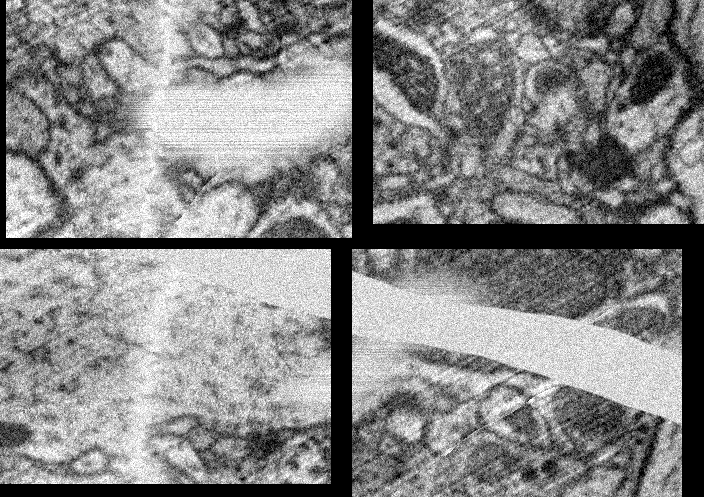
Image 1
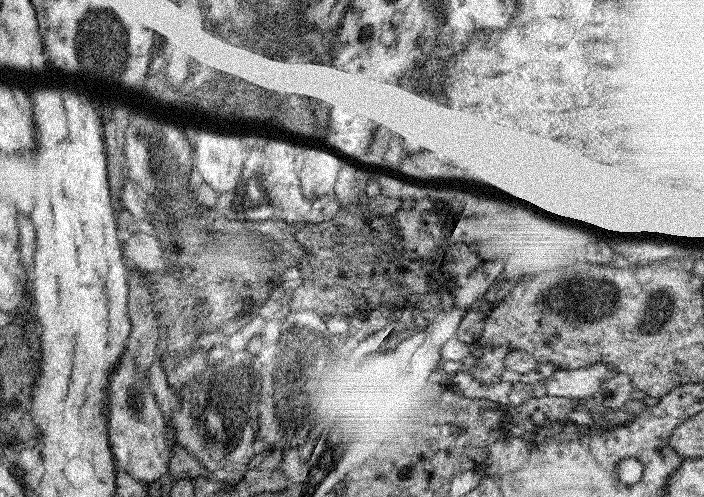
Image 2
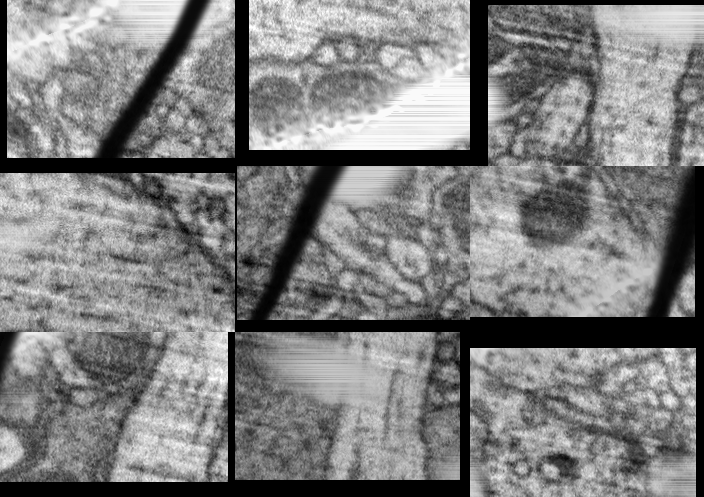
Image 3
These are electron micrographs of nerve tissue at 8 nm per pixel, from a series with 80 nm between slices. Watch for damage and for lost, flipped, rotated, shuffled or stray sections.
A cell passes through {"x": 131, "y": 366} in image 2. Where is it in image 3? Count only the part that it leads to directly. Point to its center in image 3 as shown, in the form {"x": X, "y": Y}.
{"x": 564, "y": 108}

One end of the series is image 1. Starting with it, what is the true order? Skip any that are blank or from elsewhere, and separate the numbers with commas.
1, 2, 3

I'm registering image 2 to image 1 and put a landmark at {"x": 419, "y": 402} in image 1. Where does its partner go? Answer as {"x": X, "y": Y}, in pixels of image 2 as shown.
{"x": 302, "y": 167}

